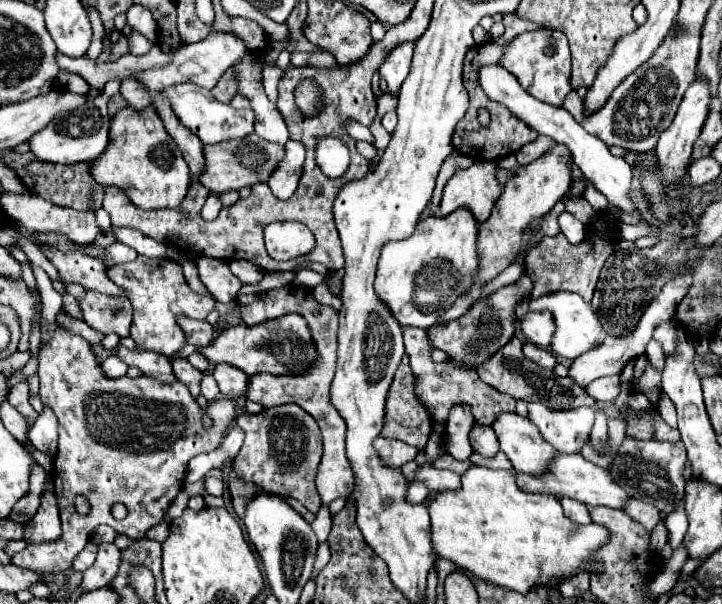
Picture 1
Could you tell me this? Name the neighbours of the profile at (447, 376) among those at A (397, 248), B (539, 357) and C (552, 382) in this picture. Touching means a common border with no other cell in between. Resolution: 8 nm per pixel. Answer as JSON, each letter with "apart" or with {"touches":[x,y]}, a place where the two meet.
{"A":{"touches":[415,327]},"B":"apart","C":{"touches":[494,388]}}

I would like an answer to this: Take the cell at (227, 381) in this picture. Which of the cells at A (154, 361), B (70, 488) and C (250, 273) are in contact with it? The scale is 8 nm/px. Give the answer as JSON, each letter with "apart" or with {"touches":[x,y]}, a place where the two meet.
{"A":"apart","B":{"touches":[228,397]},"C":"apart"}

